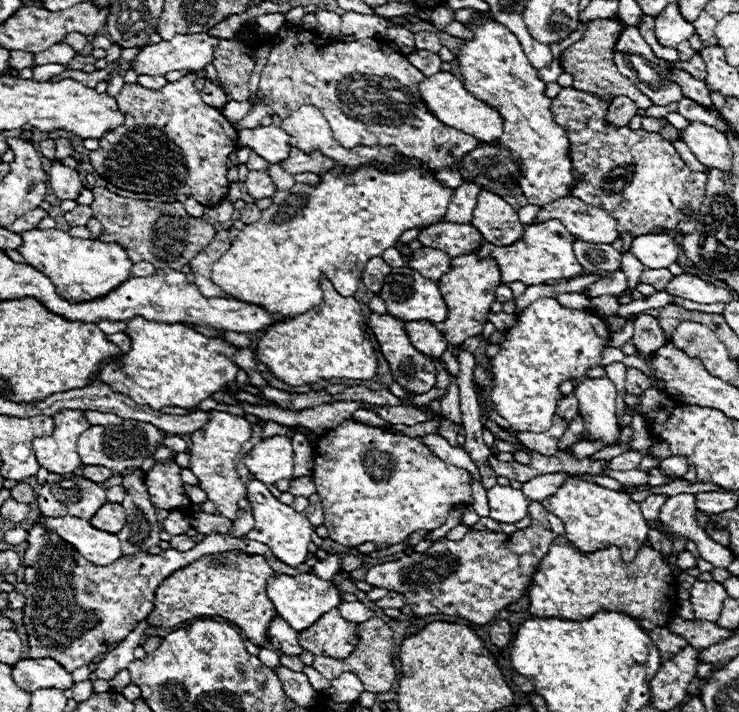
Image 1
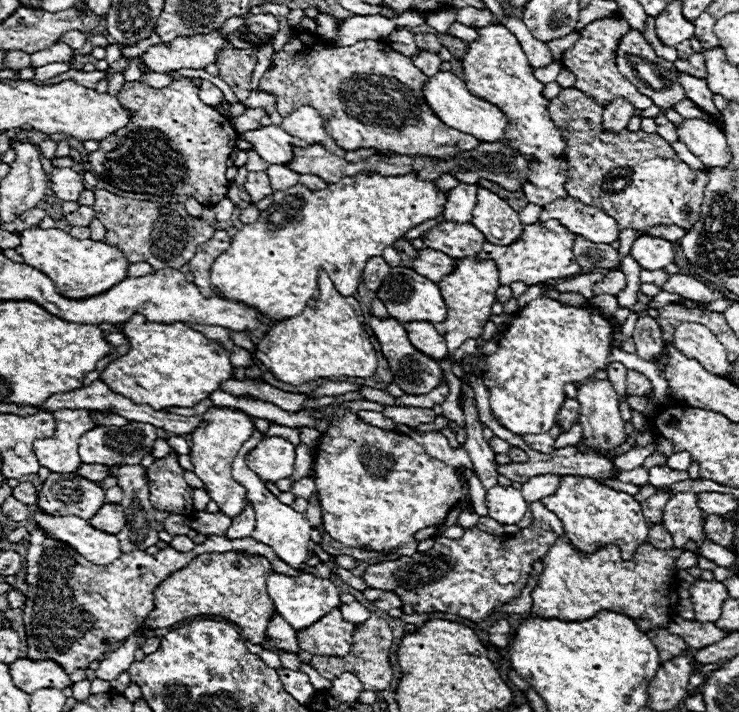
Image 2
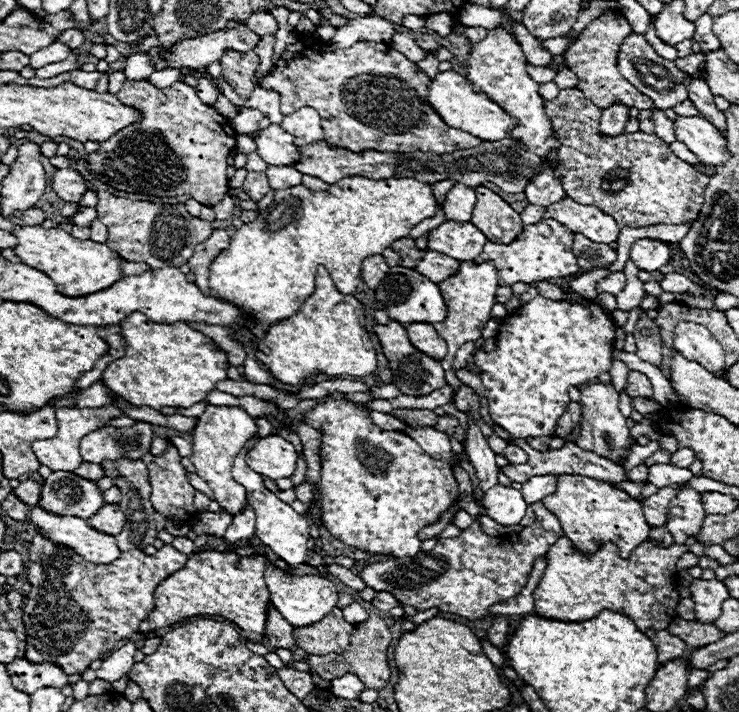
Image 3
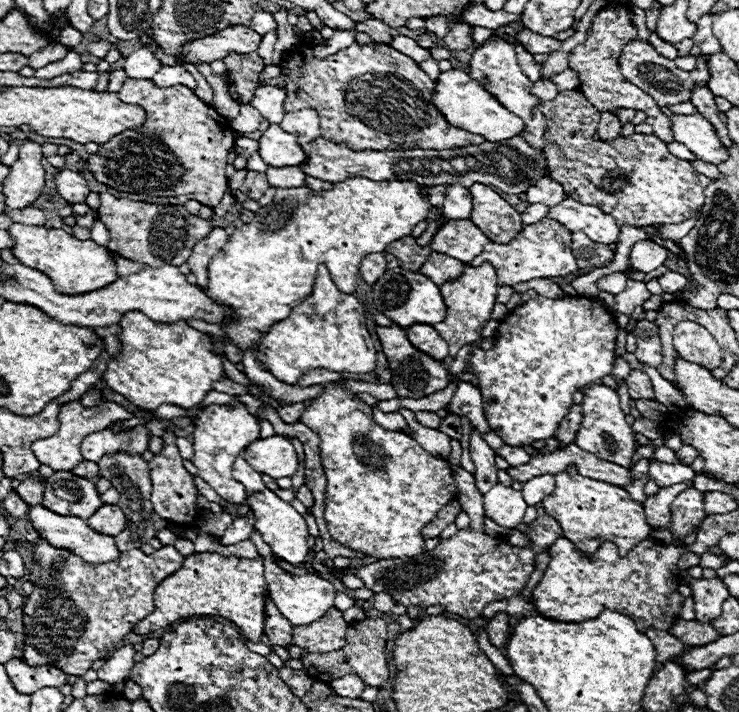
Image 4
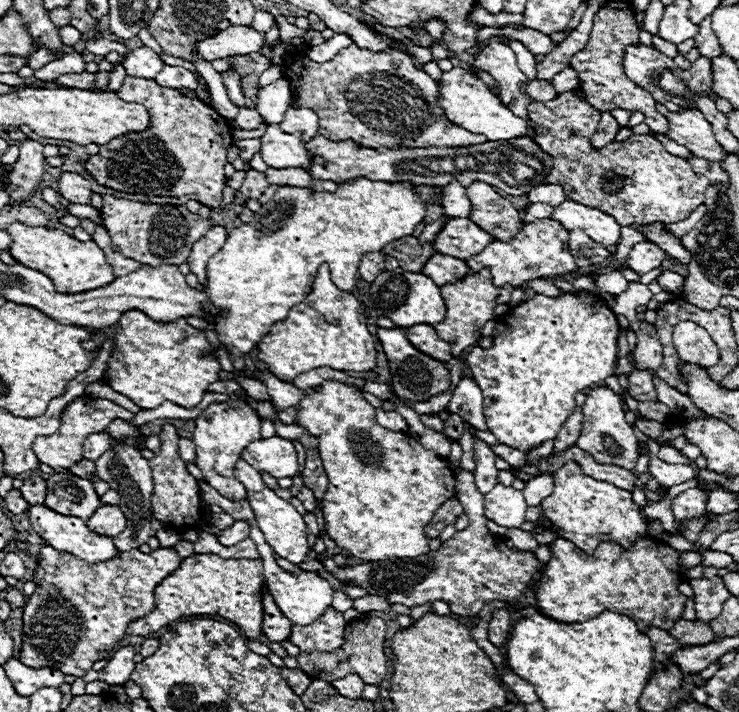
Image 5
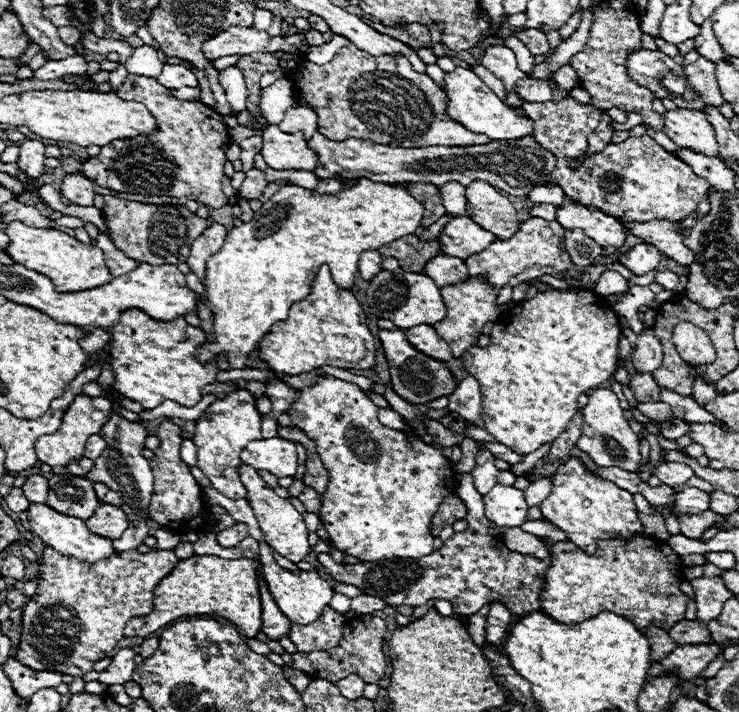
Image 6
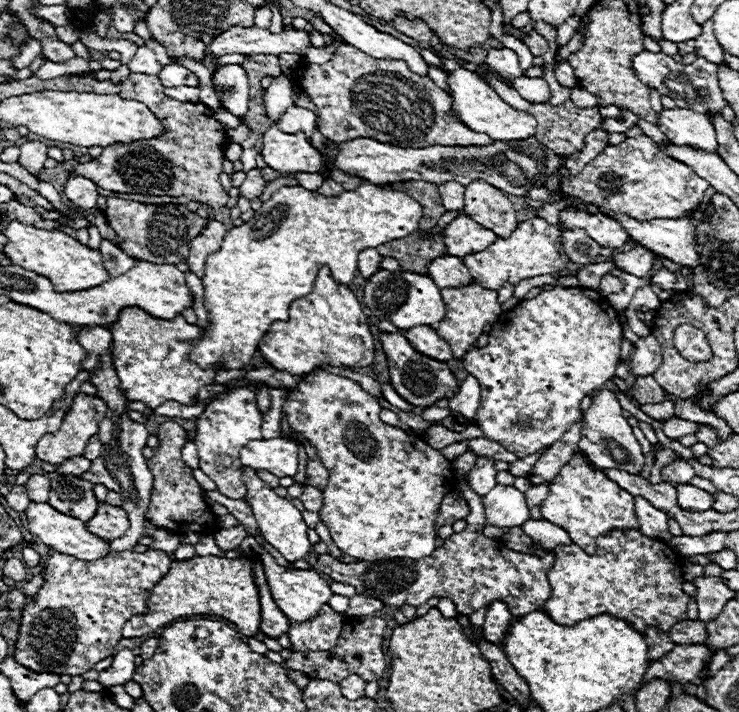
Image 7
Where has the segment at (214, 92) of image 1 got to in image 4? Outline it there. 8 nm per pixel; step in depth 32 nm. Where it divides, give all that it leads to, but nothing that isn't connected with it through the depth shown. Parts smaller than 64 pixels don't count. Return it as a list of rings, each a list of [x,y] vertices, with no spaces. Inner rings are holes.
[[[182,62],[182,65],[184,65],[184,68],[188,70],[194,76],[196,82],[198,82],[198,86],[196,86],[196,96],[198,96],[204,104],[212,104],[212,102],[214,102],[214,92],[212,92],[212,88],[210,88],[210,84],[206,82],[206,78],[204,78],[192,64]]]

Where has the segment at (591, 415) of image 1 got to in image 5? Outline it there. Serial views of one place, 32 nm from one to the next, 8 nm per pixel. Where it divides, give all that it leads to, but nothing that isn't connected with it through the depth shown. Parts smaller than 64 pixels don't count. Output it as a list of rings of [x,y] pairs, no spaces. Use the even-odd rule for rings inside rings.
[[[606,386],[590,388],[586,392],[586,402],[582,406],[582,414],[584,414],[584,422],[582,422],[582,430],[576,440],[576,446],[582,448],[584,452],[592,454],[600,464],[616,464],[626,470],[634,470],[640,444],[634,436],[632,426],[624,420],[620,396]]]

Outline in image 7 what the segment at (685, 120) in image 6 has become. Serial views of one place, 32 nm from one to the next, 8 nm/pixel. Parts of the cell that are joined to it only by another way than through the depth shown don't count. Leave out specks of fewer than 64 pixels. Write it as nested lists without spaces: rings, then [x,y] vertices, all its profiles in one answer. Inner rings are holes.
[[[674,108],[674,110],[662,110],[658,116],[660,116],[660,130],[674,144],[688,144],[704,152],[718,150],[714,126],[710,124],[706,114],[686,108]]]

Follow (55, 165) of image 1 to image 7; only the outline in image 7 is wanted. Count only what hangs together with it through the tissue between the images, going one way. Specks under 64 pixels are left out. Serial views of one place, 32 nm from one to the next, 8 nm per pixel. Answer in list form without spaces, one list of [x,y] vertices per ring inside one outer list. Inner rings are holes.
[[[68,176],[64,186],[64,196],[80,208],[96,208],[96,184],[82,176]]]

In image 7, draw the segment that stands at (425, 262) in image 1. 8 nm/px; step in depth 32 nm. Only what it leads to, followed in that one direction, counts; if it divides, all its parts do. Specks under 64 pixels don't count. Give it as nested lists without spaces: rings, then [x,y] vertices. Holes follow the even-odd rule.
[[[438,256],[428,264],[428,276],[436,280],[438,288],[454,288],[472,280],[470,270],[456,256]]]

